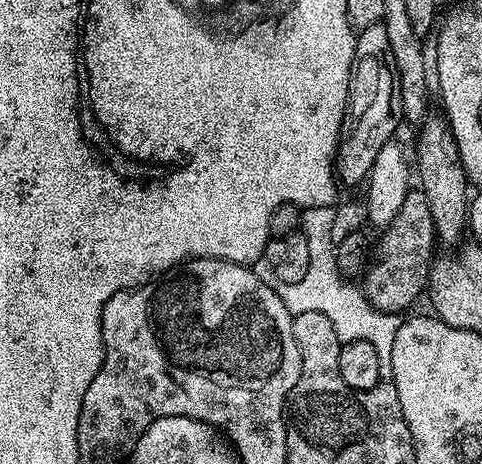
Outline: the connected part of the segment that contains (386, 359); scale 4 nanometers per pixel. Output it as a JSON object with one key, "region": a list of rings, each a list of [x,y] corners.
{"region":[[[336,206],[301,209],[299,233],[306,236],[306,245],[310,247],[310,264],[306,268],[306,276],[302,276],[297,286],[291,287],[290,294],[296,298],[285,297],[284,303],[294,316],[302,312],[322,312],[322,316],[327,316],[330,324],[334,324],[334,332],[338,332],[341,344],[354,340],[367,340],[374,344],[378,351],[381,379],[388,380],[392,376],[390,356],[394,348],[394,336],[398,332],[401,319],[371,306],[361,287],[345,278],[336,267],[336,243],[332,241],[335,211]]]}

